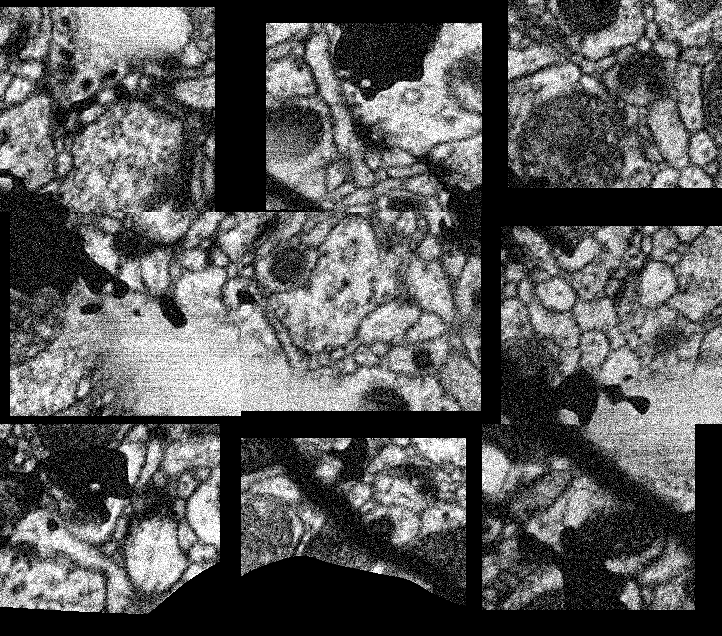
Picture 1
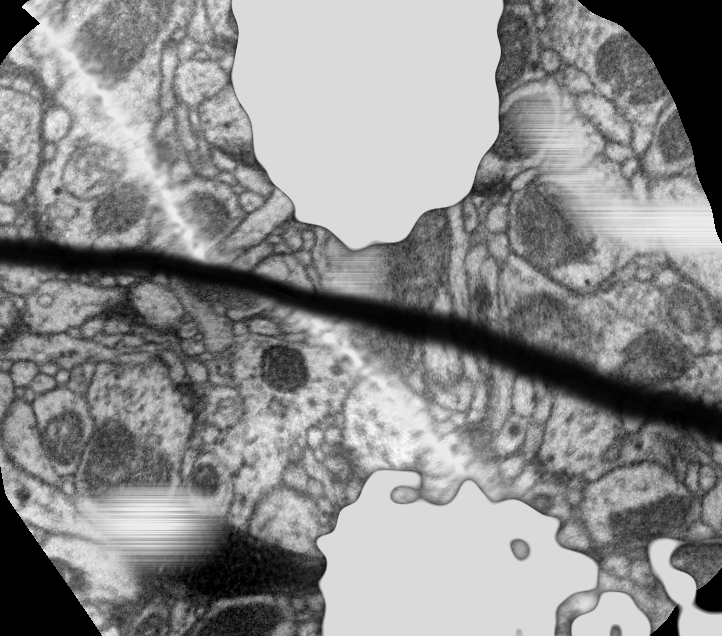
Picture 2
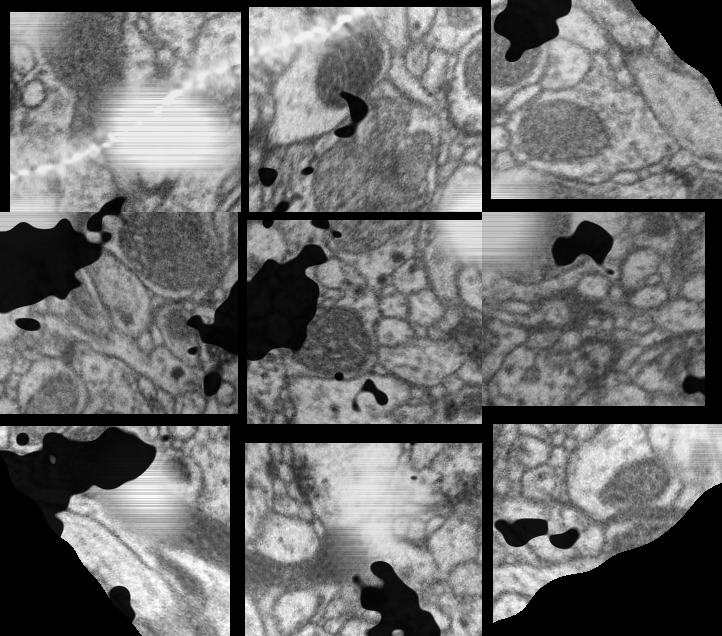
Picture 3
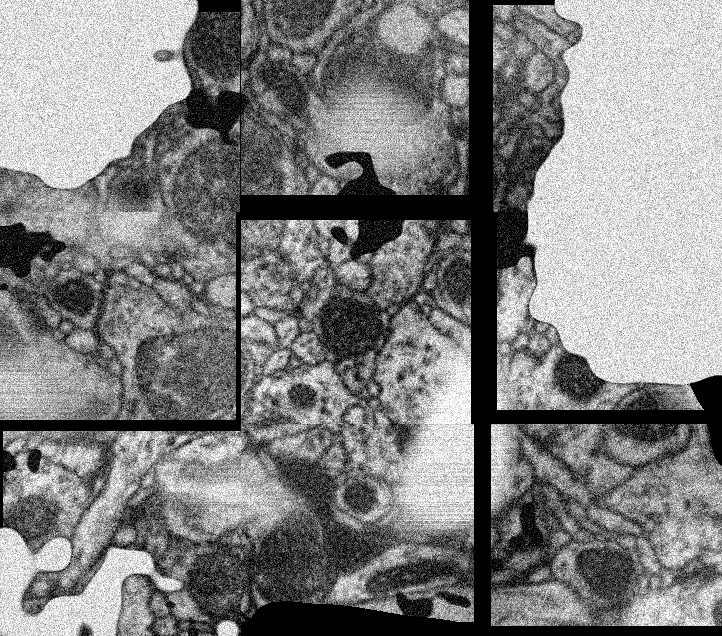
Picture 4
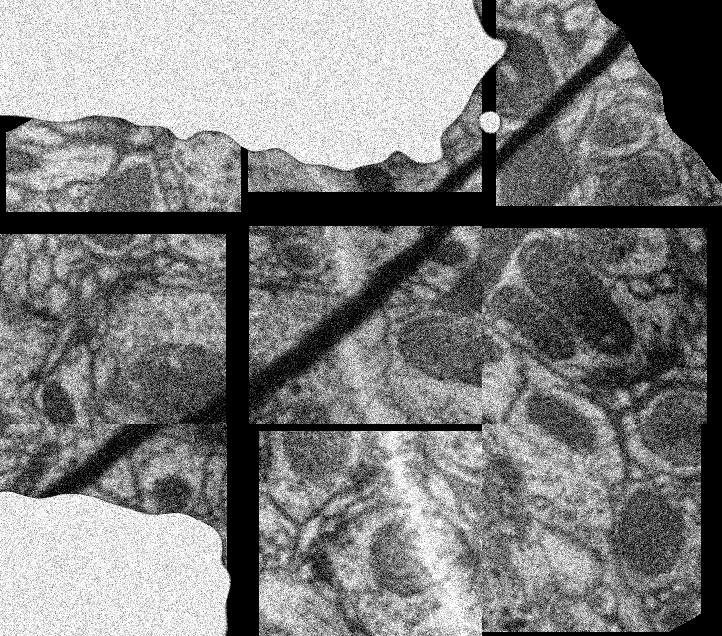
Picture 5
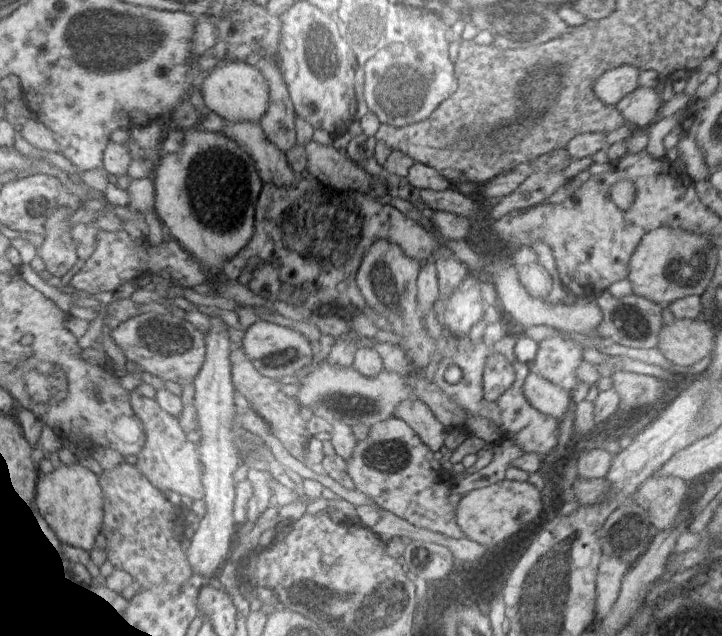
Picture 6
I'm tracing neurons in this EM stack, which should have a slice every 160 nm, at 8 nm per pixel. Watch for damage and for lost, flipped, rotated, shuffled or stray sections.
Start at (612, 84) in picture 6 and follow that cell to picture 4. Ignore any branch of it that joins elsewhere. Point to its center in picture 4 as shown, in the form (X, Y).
(461, 26)

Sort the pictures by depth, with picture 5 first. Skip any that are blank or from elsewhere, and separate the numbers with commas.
5, 1, 4, 3, 2, 6

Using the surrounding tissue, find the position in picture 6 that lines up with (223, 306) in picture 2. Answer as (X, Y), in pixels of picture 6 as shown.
(287, 450)

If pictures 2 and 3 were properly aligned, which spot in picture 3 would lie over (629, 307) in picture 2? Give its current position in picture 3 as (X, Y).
(647, 192)

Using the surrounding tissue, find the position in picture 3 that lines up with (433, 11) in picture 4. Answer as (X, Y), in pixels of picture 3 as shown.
(629, 225)

